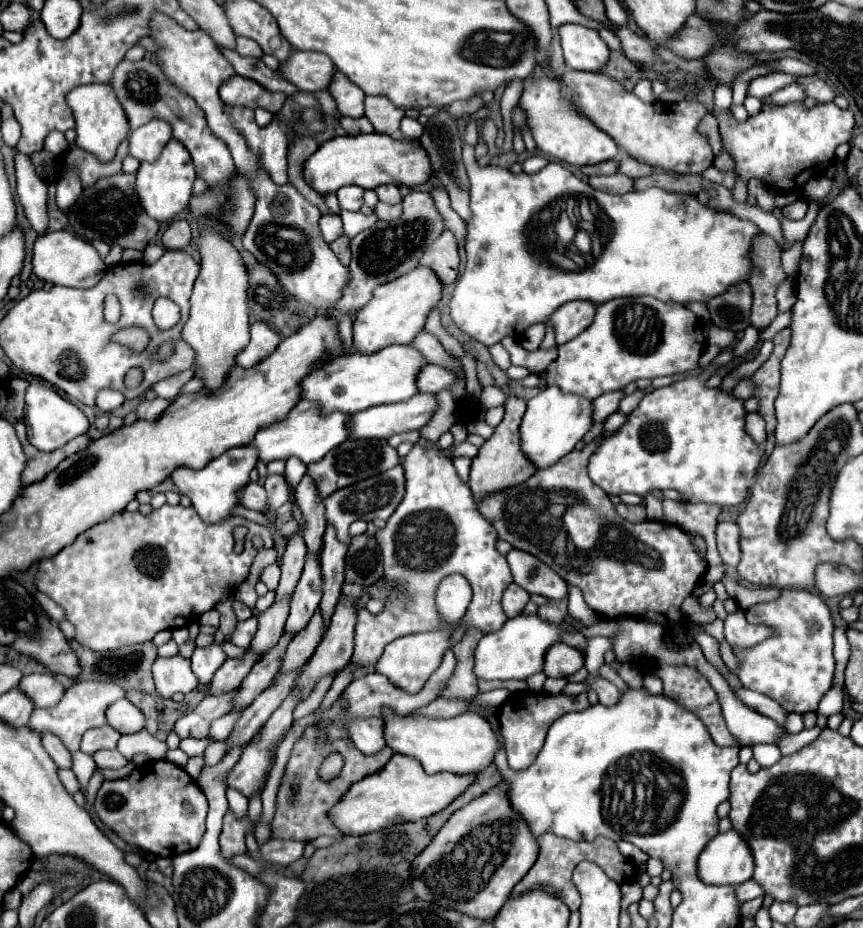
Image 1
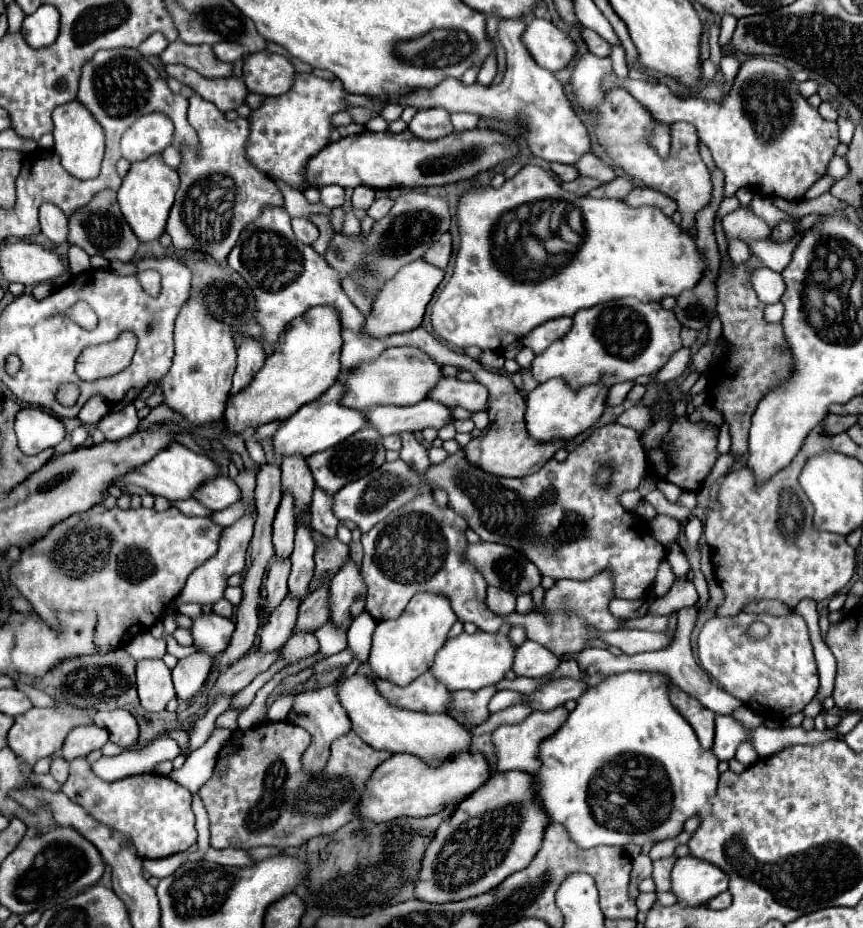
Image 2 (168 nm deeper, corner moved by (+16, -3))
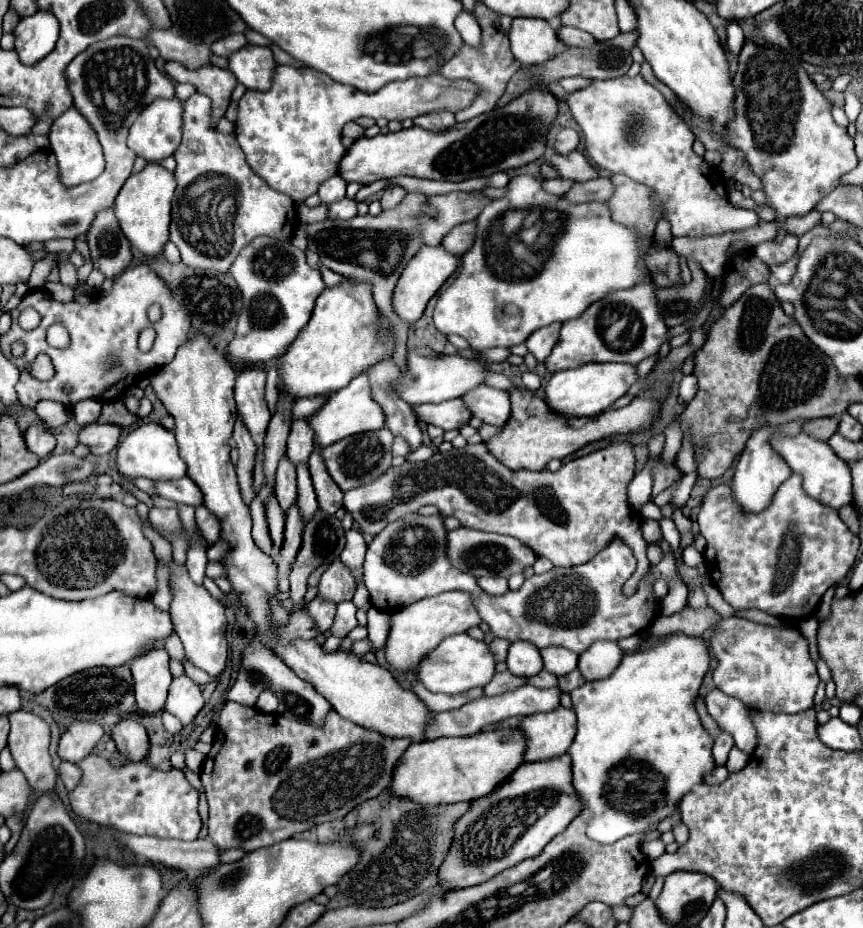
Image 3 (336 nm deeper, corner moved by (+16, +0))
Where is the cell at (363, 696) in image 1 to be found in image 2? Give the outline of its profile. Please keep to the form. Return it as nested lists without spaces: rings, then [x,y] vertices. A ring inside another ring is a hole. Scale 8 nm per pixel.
[[[426,671],[406,687],[400,687],[382,679],[376,679],[374,683],[388,701],[396,703],[398,707],[408,707],[412,711],[434,709],[432,713],[446,713],[452,701],[452,695],[448,693],[448,689],[440,687],[436,679],[432,679],[430,671]]]

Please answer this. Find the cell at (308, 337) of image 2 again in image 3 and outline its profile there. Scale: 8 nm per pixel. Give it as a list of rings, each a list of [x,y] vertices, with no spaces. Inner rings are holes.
[[[348,280],[346,284],[326,288],[316,300],[310,322],[288,346],[288,352],[278,358],[278,390],[292,398],[326,396],[344,388],[368,366],[392,356],[394,336],[378,334],[376,320],[378,308],[368,284]]]

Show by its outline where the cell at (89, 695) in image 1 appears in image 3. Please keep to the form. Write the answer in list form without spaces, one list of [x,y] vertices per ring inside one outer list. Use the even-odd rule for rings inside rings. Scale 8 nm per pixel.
[[[26,710],[12,712],[8,718],[10,718],[10,724],[12,724],[12,730],[10,730],[10,736],[8,736],[8,748],[12,752],[12,758],[16,760],[18,770],[24,772],[28,784],[34,790],[38,790],[38,794],[54,788],[54,782],[56,782],[58,774],[52,768],[52,760],[50,760],[50,754],[48,754],[50,726],[40,716],[32,714],[32,712],[26,712]]]

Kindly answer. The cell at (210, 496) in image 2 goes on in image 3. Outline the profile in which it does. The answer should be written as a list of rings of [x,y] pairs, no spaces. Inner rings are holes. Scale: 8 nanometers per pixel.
[[[188,476],[174,480],[174,482],[154,482],[154,486],[162,498],[168,498],[172,502],[188,504],[188,506],[202,506],[204,504],[202,490]]]

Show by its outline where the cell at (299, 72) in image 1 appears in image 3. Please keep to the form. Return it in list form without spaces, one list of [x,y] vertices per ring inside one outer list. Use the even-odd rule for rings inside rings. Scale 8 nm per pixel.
[[[246,44],[234,52],[228,62],[228,70],[238,78],[240,84],[250,90],[268,90],[278,66],[270,48],[254,44]]]

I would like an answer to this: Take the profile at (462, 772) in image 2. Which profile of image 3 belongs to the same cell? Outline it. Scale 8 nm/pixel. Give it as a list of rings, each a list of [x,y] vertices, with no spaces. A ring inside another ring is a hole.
[[[518,728],[478,732],[466,738],[436,738],[426,742],[412,742],[408,752],[400,758],[392,784],[392,796],[400,796],[418,804],[452,804],[468,802],[490,794],[522,764],[524,738]]]

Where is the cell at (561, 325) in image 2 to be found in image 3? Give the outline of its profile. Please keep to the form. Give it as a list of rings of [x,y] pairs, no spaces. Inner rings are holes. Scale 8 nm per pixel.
[[[548,324],[548,328],[540,328],[540,330],[532,332],[532,336],[528,336],[526,348],[528,348],[528,352],[534,354],[534,358],[538,362],[542,362],[552,352],[554,344],[558,342],[560,328],[562,328],[562,324]]]

